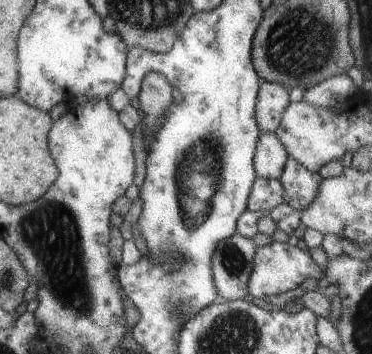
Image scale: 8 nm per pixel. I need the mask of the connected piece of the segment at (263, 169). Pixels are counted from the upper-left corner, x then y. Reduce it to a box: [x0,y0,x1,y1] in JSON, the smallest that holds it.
[253,132,287,179]

